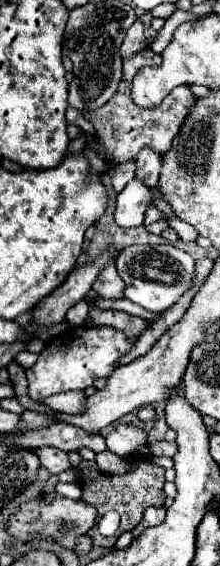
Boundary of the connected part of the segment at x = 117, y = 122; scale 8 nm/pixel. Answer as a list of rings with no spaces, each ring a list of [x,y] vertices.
[[[122,80],[120,86],[118,86],[118,90],[116,90],[116,94],[112,96],[112,100],[108,100],[108,104],[104,104],[102,108],[98,108],[94,112],[84,114],[84,118],[88,118],[96,126],[98,138],[100,138],[100,142],[104,146],[104,152],[112,160],[116,160],[118,164],[134,160],[136,154],[140,152],[140,148],[144,148],[144,146],[152,146],[158,154],[168,152],[174,136],[178,134],[184,118],[190,112],[190,106],[196,100],[188,86],[178,86],[178,88],[174,88],[166,96],[166,100],[160,106],[144,110],[144,108],[138,108],[132,102],[130,84],[132,84],[130,80]]]

